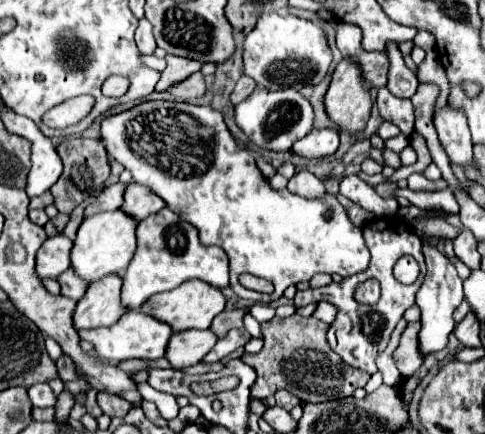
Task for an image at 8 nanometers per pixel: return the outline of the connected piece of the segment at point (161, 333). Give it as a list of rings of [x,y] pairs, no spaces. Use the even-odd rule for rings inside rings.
[[[130,310],[130,314],[124,314],[116,324],[112,324],[108,328],[78,330],[78,334],[80,334],[80,340],[92,342],[96,354],[102,356],[104,360],[122,362],[122,360],[132,360],[132,358],[142,358],[142,360],[164,358],[166,346],[170,342],[170,336],[174,334],[174,330],[166,322],[160,322],[148,314],[142,314],[140,310]]]

